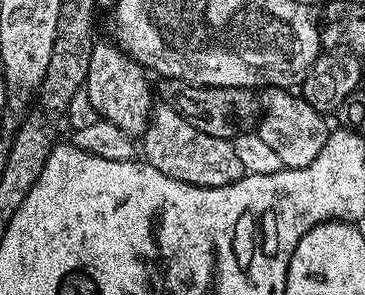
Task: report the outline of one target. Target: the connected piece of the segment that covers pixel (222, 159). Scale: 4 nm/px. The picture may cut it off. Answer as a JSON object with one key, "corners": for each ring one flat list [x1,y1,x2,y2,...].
{"corners":[[162,103,152,108,151,119,141,134,141,157,157,167,157,171,190,185,221,187,244,176,241,159,237,159,237,151,233,151,228,138,209,135,206,129,187,121]]}

